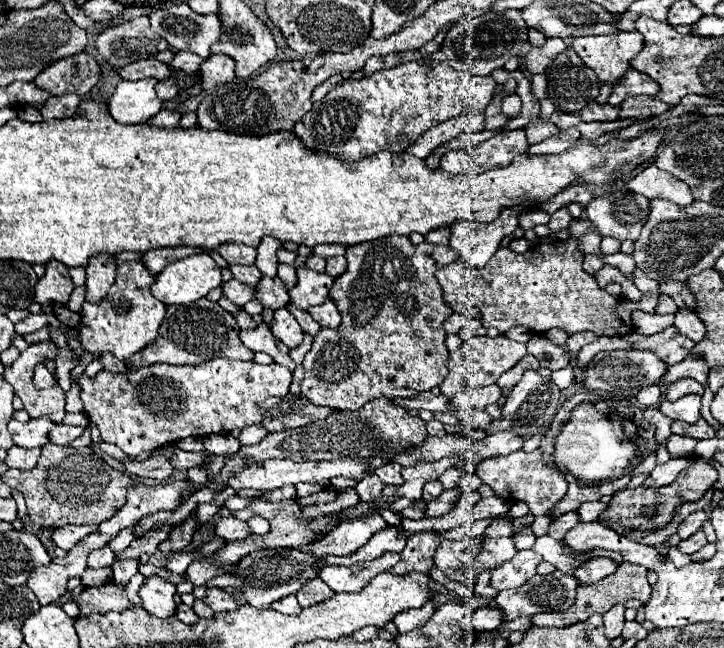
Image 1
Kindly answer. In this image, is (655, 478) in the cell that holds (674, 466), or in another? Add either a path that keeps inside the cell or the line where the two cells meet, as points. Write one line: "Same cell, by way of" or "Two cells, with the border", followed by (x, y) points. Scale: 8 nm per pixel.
Same cell, by way of (664, 473)

